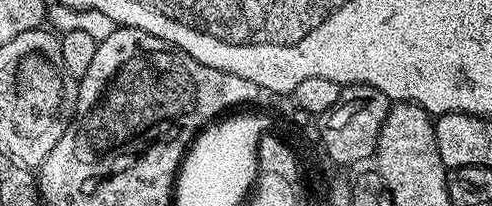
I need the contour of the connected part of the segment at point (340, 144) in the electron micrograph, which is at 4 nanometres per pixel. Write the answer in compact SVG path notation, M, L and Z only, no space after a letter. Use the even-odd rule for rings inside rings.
M349 82L341 85L338 101L334 108L319 115L320 138L325 152L331 161L340 168L352 168L355 162L364 162L373 157L378 144L378 136L382 132L382 124L388 115L390 100L378 88L361 82Z

